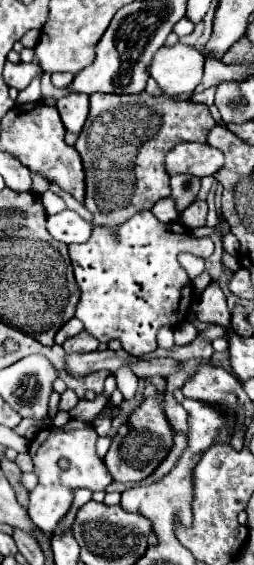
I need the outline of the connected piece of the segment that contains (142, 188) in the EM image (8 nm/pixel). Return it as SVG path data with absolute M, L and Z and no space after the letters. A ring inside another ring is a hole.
M90 94L90 114L78 134L76 150L82 156L86 170L86 208L92 212L92 226L106 226L112 232L130 220L140 210L150 210L158 200L170 196L170 178L164 170L166 154L180 142L206 142L208 132L216 126L216 120L210 116L208 106L196 102L180 102L170 96L150 96L140 94Z

